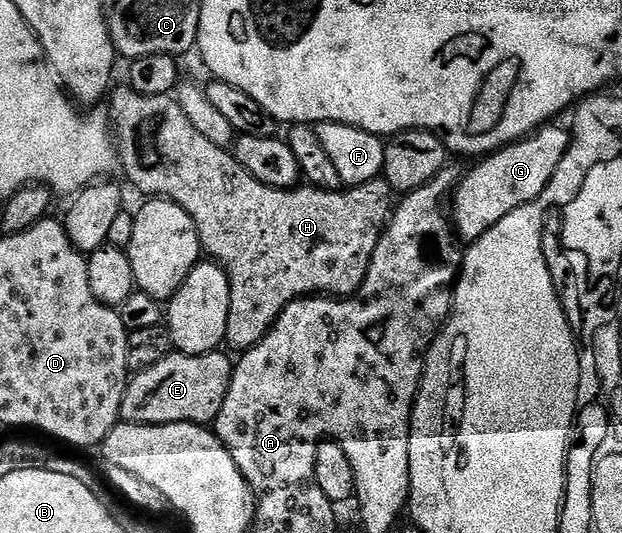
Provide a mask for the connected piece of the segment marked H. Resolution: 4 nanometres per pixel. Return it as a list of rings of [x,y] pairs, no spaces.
[[[128,86],[116,88],[107,100],[107,116],[115,137],[119,168],[142,192],[142,197],[170,200],[191,214],[191,222],[195,222],[195,230],[201,239],[202,253],[219,265],[229,279],[231,306],[225,335],[228,347],[236,350],[255,347],[268,334],[279,313],[293,300],[318,294],[349,298],[357,292],[395,207],[395,193],[384,178],[354,188],[345,186],[339,192],[312,186],[263,186],[263,182],[251,178],[251,174],[239,166],[229,148],[220,148],[215,142],[203,138],[203,134],[191,126],[187,114],[183,114],[183,106],[179,106],[172,95],[144,96]]]

